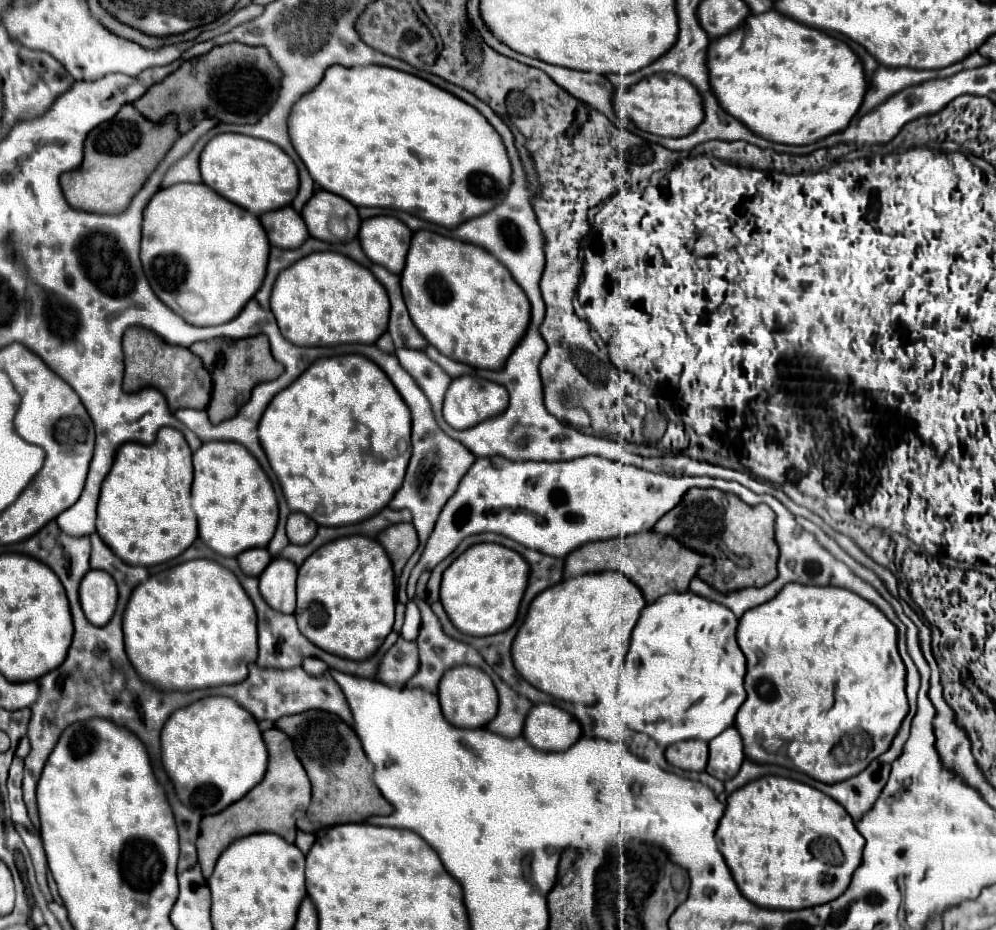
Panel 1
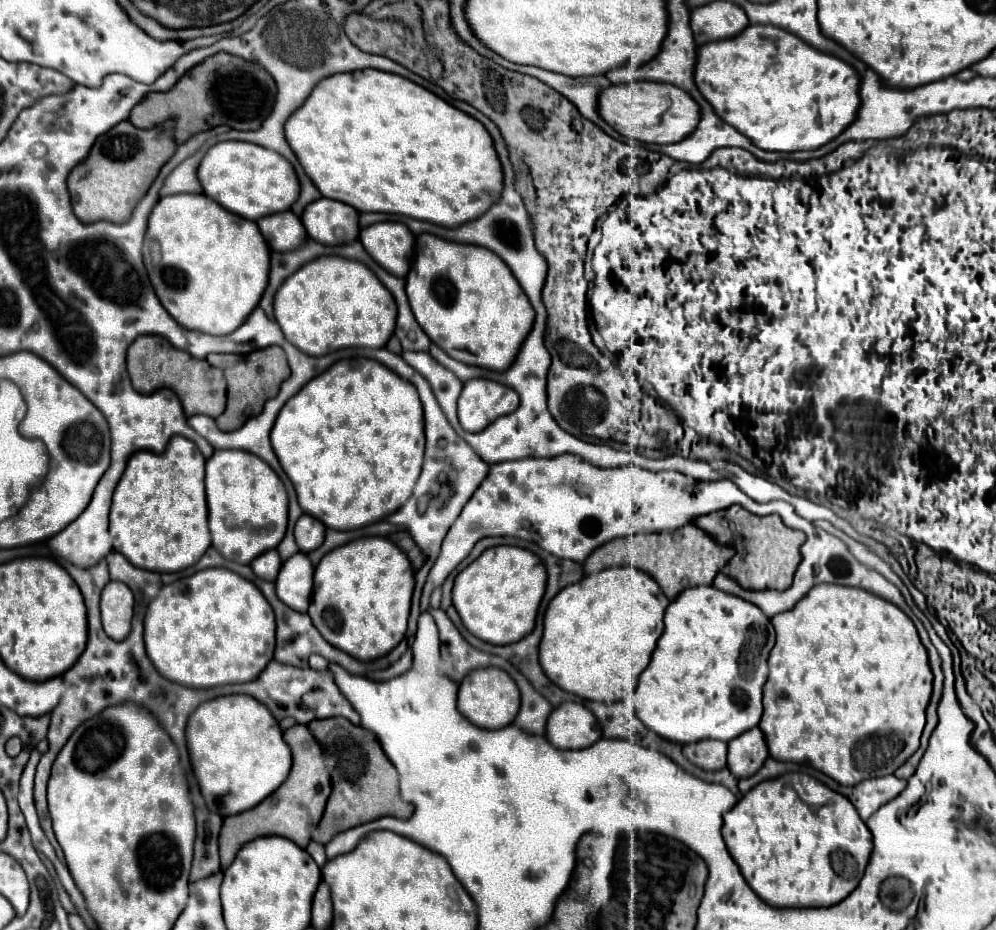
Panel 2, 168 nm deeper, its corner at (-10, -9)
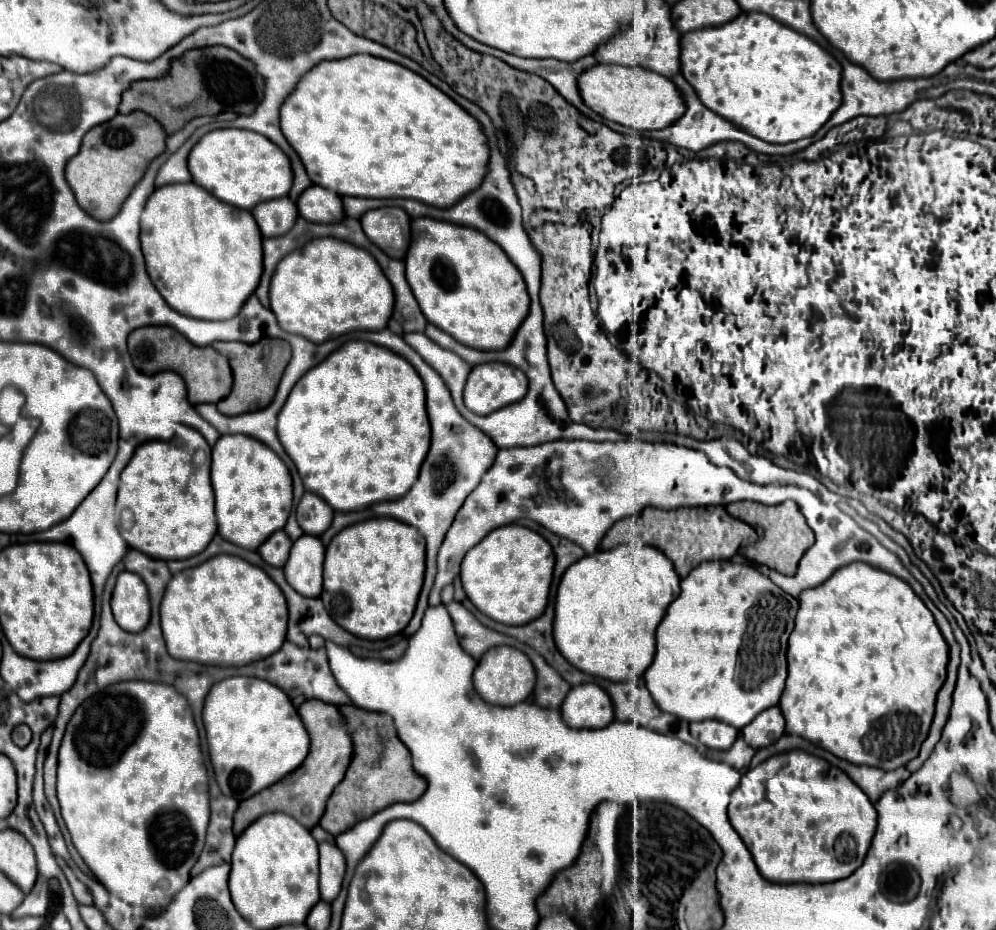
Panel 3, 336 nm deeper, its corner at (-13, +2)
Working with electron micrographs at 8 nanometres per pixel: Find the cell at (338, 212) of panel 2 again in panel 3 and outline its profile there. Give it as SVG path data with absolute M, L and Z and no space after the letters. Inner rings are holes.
M312 185L296 201L298 213L312 223L336 223L344 219L342 199L330 189Z

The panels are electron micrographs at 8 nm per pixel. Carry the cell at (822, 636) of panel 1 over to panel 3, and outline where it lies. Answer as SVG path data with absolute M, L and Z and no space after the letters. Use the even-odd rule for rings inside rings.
M850 563L846 567L840 567L828 581L824 581L818 587L812 587L808 591L800 593L800 609L796 615L796 625L788 641L788 683L784 689L784 695L780 699L780 707L786 719L786 733L794 733L800 737L810 739L812 743L822 745L826 751L834 753L840 759L846 759L856 765L870 765L878 767L884 771L898 769L918 757L920 745L928 737L932 717L934 717L934 705L936 705L936 695L940 687L946 681L946 665L948 665L948 643L942 637L936 619L932 611L924 605L924 601L914 593L914 589L900 577L890 575L882 569L876 569L868 563Z

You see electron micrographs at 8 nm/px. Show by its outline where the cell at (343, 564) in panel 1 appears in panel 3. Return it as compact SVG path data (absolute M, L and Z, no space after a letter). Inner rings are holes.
M378 517L342 529L326 547L324 591L320 599L338 625L362 639L386 639L400 633L414 615L424 581L426 543L414 527Z

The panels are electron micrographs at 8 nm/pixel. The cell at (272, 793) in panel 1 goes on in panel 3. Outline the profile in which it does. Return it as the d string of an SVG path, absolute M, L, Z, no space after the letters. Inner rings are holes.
M304 701L300 705L298 713L300 713L300 717L308 729L310 741L312 741L308 757L294 773L290 773L276 785L260 791L254 797L240 803L240 807L234 815L234 833L236 835L240 835L258 817L272 813L272 811L284 811L284 813L296 817L306 829L312 829L314 825L318 825L320 817L324 815L326 801L332 795L334 787L344 779L344 773L352 759L352 739L348 737L348 729L344 725L344 715L340 713L340 709L336 705L324 705L324 701Z

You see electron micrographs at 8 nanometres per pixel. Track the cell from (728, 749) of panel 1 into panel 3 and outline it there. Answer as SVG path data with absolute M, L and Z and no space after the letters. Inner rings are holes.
M778 705L762 711L750 725L742 729L746 743L756 745L760 749L778 741L784 735L784 731L786 731L786 721Z

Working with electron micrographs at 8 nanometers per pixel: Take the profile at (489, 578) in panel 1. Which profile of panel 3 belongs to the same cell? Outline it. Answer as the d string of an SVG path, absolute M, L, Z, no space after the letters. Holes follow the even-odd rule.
M504 525L490 531L466 553L460 579L468 599L484 615L498 623L524 625L544 613L550 595L552 571L554 551L540 533L522 525Z

